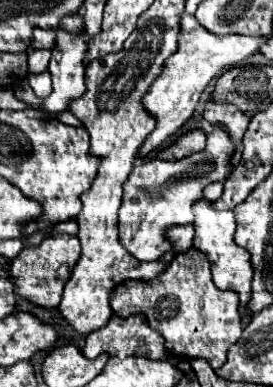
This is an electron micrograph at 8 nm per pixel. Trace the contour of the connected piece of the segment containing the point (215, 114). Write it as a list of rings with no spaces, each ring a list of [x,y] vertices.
[[[206,100],[204,104],[204,112],[202,112],[204,120],[208,120],[210,124],[222,124],[224,130],[228,132],[232,144],[234,144],[234,154],[232,154],[232,164],[240,162],[240,146],[242,146],[242,138],[244,132],[250,124],[250,116],[242,110],[238,110],[236,106],[228,104],[228,102],[218,102],[218,100]]]

